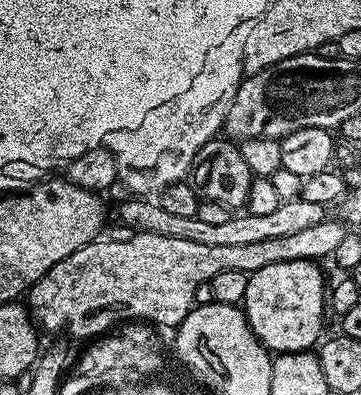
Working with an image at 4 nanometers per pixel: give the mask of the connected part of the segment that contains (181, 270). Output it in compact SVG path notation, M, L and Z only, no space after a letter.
M327 218L289 237L267 238L242 246L204 246L186 238L146 232L128 234L125 240L97 238L78 247L32 285L26 293L26 304L43 331L65 328L80 340L87 336L99 338L123 320L165 324L172 330L192 311L198 286L211 282L222 270L251 274L274 262L320 262L323 256L335 254L345 235L345 225L339 219Z

